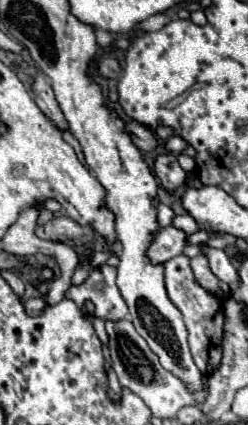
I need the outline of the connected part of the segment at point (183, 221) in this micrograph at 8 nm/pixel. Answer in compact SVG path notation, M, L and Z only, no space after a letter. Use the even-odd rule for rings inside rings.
M186 213L186 215L176 215L172 221L172 225L183 230L188 235L199 230L195 219L193 219L188 213Z

